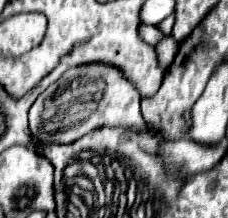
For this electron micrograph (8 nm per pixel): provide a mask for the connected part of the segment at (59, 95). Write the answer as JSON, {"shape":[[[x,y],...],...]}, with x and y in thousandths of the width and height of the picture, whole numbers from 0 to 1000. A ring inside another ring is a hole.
{"shape":[[[382,294],[285,330],[162,440],[127,505],[127,596],[180,661],[320,651],[452,578],[654,606],[654,578],[627,578],[601,413],[531,330],[452,294]]]}

